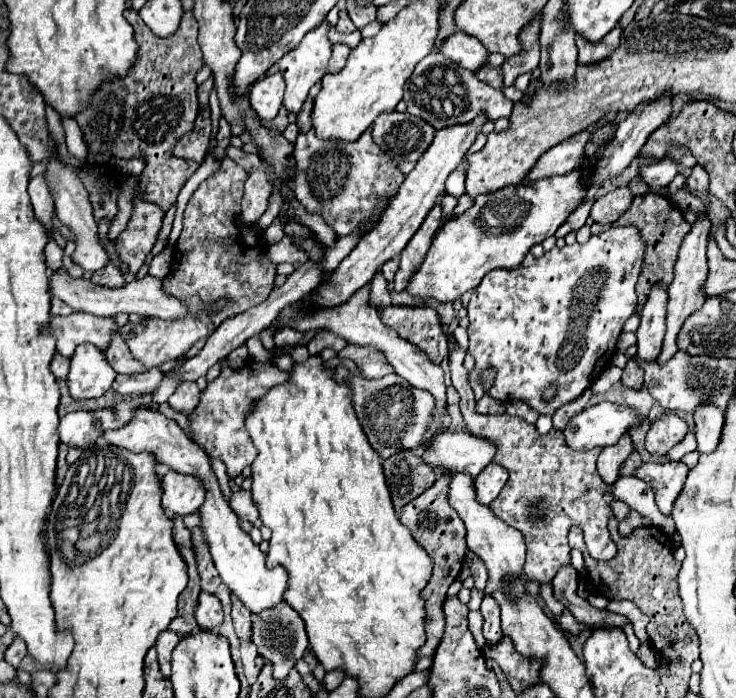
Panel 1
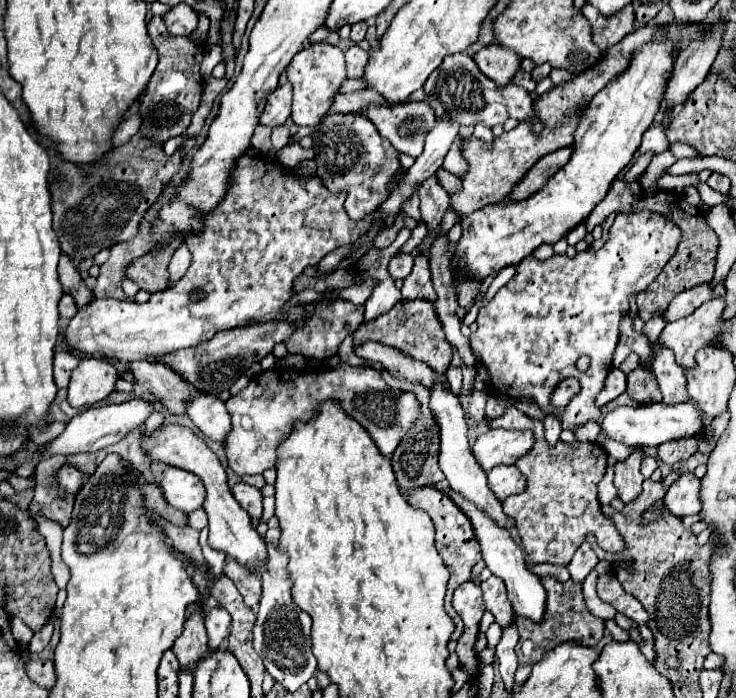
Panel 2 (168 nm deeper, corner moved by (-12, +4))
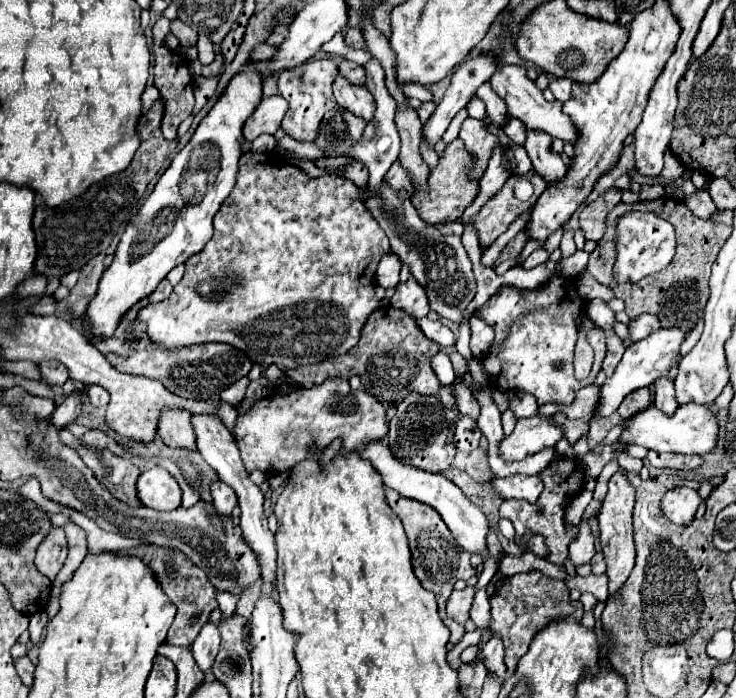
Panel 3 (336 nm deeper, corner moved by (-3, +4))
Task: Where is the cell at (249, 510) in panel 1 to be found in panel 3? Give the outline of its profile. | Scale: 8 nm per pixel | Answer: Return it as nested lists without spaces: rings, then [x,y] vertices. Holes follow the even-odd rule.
[[[221,480],[211,482],[211,496],[213,496],[213,506],[221,512],[221,514],[231,514],[231,510],[237,506],[237,496],[235,492]]]

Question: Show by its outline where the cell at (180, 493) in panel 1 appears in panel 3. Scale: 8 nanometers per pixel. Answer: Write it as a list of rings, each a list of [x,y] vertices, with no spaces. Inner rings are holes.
[[[153,466],[139,476],[137,494],[141,506],[153,510],[175,510],[181,506],[181,488],[161,466]]]

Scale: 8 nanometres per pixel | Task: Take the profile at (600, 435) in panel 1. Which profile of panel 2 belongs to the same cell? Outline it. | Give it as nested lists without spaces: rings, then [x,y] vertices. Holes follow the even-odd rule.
[[[654,402],[654,404],[640,404],[640,406],[618,406],[604,416],[600,428],[606,438],[618,440],[626,446],[658,446],[668,440],[696,436],[702,430],[700,420],[702,420],[700,412],[690,402],[682,402],[680,406]]]

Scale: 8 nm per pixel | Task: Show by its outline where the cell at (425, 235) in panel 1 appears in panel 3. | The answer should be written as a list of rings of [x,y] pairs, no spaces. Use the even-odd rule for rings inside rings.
[[[409,278],[405,284],[397,284],[395,296],[391,298],[391,308],[399,308],[413,318],[423,318],[429,314],[429,302],[425,296],[425,290],[415,282],[415,278]]]

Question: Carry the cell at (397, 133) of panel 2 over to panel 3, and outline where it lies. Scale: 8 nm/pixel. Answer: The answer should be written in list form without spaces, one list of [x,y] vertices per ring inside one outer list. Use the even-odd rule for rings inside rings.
[[[337,74],[335,82],[333,82],[333,94],[341,108],[361,116],[367,122],[369,122],[369,118],[373,118],[375,102],[365,86],[351,86],[351,82],[347,82],[347,78]]]

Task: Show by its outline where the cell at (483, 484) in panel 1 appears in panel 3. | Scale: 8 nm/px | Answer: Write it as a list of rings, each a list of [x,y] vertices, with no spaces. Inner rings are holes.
[[[525,474],[495,478],[491,486],[503,500],[521,498],[527,502],[535,502],[543,492],[543,480],[539,480],[537,476],[525,476]]]

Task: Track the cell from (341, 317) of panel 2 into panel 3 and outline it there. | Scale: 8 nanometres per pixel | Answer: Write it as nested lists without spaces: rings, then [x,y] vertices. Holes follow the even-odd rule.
[[[247,152],[239,160],[239,172],[237,172],[237,182],[231,190],[231,194],[225,198],[223,206],[215,214],[215,234],[203,248],[203,252],[191,256],[187,260],[187,270],[183,280],[173,288],[173,294],[169,300],[159,302],[159,304],[149,304],[147,308],[139,310],[139,320],[147,324],[147,334],[155,344],[167,346],[167,348],[179,348],[179,346],[193,346],[193,344],[205,344],[205,342],[223,342],[229,346],[235,346],[237,350],[245,352],[253,364],[259,364],[263,372],[275,364],[279,366],[281,372],[287,372],[297,366],[305,364],[319,364],[327,358],[341,356],[349,352],[361,336],[361,330],[367,322],[367,318],[381,308],[383,300],[375,296],[375,270],[379,266],[379,260],[389,254],[389,240],[381,226],[373,220],[373,216],[367,212],[363,204],[363,196],[359,188],[341,176],[321,176],[321,178],[307,178],[303,172],[291,164],[287,164],[285,156],[275,154],[275,152]]]

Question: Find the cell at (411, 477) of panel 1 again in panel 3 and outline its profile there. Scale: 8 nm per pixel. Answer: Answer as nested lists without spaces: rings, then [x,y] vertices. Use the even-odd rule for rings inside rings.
[[[411,394],[397,406],[397,412],[389,426],[387,444],[391,446],[391,452],[397,456],[397,460],[401,460],[403,464],[417,466],[427,472],[445,472],[457,452],[453,444],[457,420],[459,412],[443,406],[437,396]]]

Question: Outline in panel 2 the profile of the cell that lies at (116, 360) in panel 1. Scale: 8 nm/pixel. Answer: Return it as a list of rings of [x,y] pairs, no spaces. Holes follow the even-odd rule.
[[[148,360],[130,362],[134,382],[146,386],[158,402],[162,402],[172,414],[184,414],[184,404],[192,398],[192,386],[168,368],[168,366],[146,366]]]

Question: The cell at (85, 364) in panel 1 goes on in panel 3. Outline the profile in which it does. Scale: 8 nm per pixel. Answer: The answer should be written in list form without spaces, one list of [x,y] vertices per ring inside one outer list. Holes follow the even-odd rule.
[[[71,394],[69,398],[65,398],[65,402],[61,406],[57,406],[57,410],[51,414],[51,424],[57,430],[67,428],[79,414],[81,414],[81,402],[79,402],[81,394]]]

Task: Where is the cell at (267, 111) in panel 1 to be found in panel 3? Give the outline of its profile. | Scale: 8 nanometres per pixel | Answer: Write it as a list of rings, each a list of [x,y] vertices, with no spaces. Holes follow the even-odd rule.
[[[279,94],[263,98],[255,108],[255,112],[243,124],[243,138],[247,142],[253,142],[261,134],[275,134],[279,130],[279,122],[285,116],[285,112],[287,112],[287,102],[283,102]]]

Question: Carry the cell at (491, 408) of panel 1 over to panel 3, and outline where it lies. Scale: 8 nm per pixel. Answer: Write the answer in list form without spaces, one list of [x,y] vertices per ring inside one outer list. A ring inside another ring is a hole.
[[[455,380],[451,384],[451,390],[453,390],[453,398],[455,398],[455,406],[461,414],[467,414],[471,416],[473,420],[479,418],[479,404],[475,400],[475,396],[471,394],[471,390],[465,390],[465,386],[461,386],[459,380]]]

